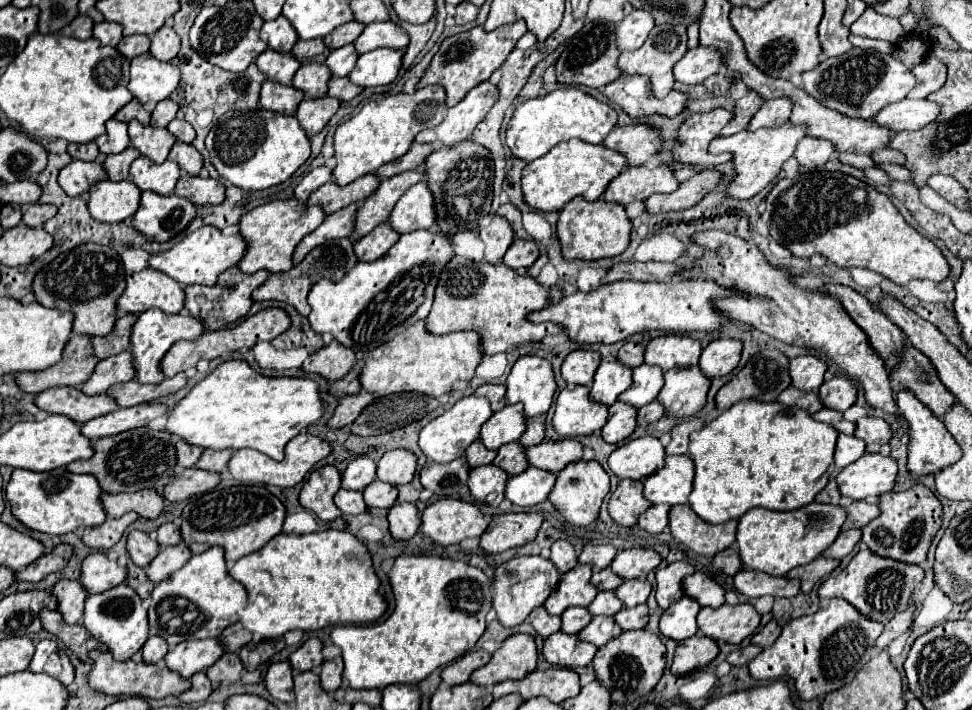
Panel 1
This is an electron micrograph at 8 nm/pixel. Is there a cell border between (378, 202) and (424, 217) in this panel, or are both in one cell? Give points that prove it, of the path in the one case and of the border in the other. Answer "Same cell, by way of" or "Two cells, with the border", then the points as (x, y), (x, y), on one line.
Two cells, with the border (387, 222), (396, 202), (400, 200), (404, 192), (410, 186), (425, 181)

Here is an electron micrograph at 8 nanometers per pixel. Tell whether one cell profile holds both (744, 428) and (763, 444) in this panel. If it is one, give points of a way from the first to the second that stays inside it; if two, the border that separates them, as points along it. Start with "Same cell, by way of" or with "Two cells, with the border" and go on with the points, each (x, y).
Same cell, by way of (754, 442)

